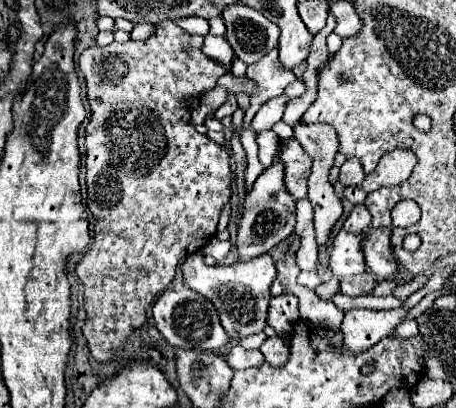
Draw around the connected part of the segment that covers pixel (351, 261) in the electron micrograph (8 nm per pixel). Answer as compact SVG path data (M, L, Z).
M338 231L330 251L330 271L342 279L366 271L366 261L360 249L362 237L348 231Z

